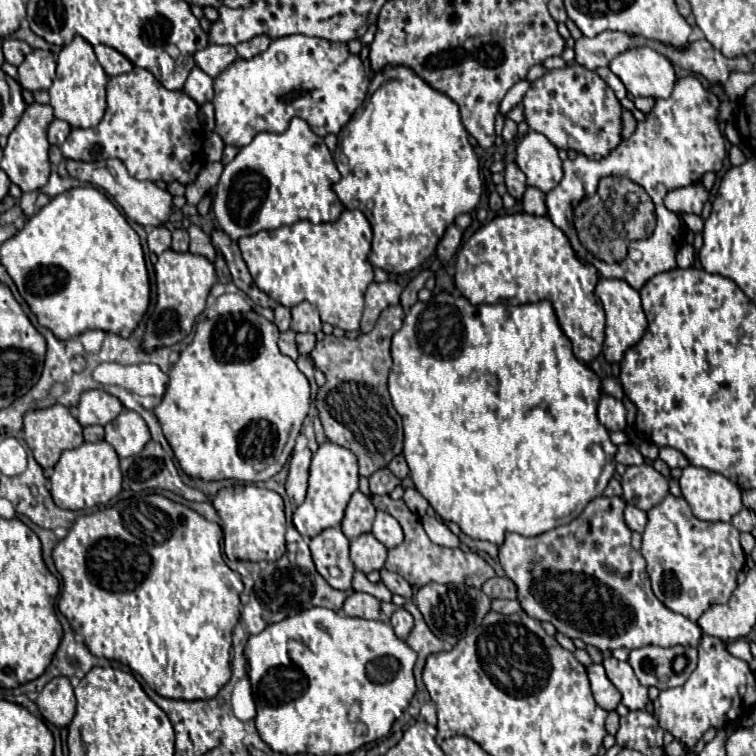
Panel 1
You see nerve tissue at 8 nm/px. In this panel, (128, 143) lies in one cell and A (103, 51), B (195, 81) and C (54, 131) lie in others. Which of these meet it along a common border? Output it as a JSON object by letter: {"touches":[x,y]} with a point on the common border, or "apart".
{"A":{"touches":[121,73]},"B":{"touches":[190,97]},"C":{"touches":[66,137]}}

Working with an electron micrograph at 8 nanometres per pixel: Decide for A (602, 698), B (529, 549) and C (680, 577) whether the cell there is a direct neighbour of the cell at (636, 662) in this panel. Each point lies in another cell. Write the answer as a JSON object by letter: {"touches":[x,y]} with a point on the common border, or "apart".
{"A":"apart","B":{"touches":[664,646]},"C":"apart"}

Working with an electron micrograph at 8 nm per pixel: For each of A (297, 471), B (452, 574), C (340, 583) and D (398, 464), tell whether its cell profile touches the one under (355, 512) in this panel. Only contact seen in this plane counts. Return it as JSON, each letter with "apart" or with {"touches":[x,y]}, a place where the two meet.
{"A":"apart","B":{"touches":[373,504]},"C":{"touches":[344,534]},"D":"apart"}

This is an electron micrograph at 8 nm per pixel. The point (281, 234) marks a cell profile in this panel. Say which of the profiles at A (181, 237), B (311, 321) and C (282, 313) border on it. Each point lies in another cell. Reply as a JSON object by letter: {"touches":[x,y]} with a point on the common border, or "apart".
{"A":"apart","B":{"touches":[313,305]},"C":{"touches":[284,305]}}

